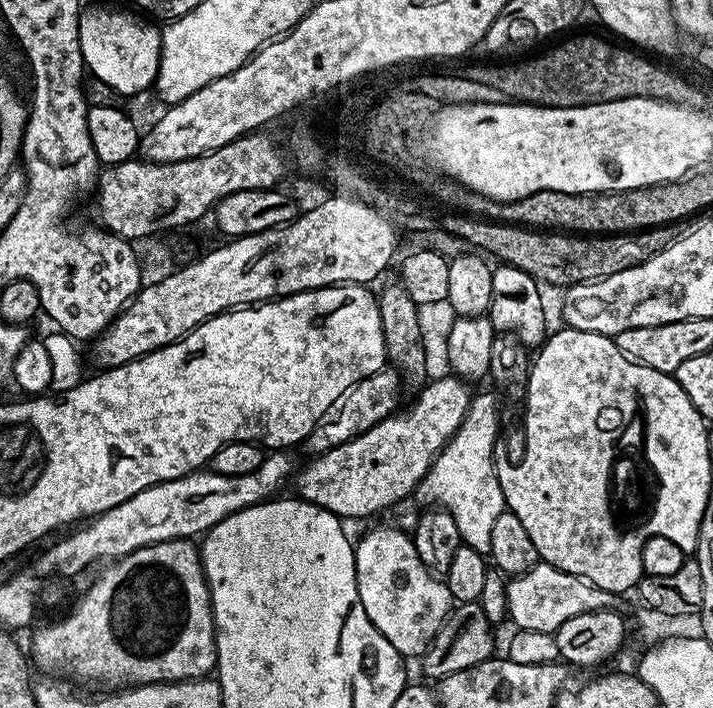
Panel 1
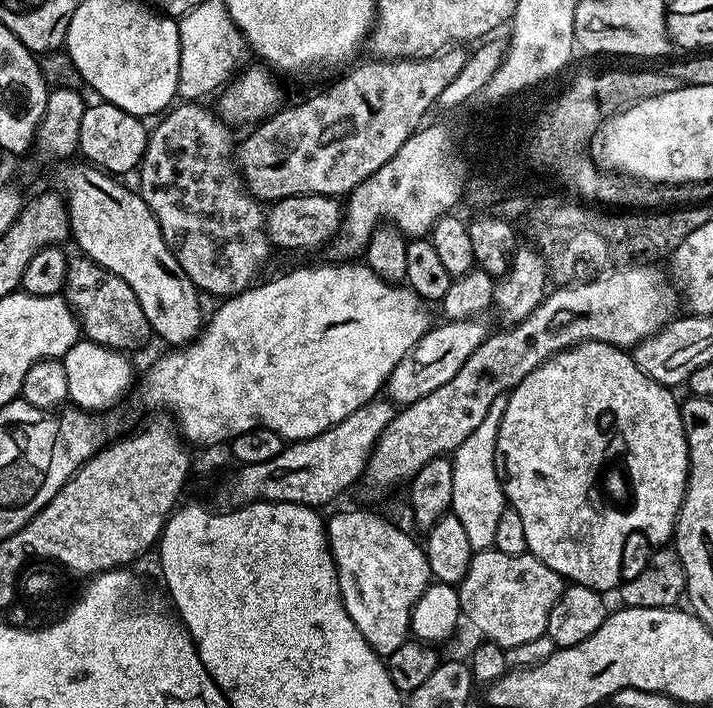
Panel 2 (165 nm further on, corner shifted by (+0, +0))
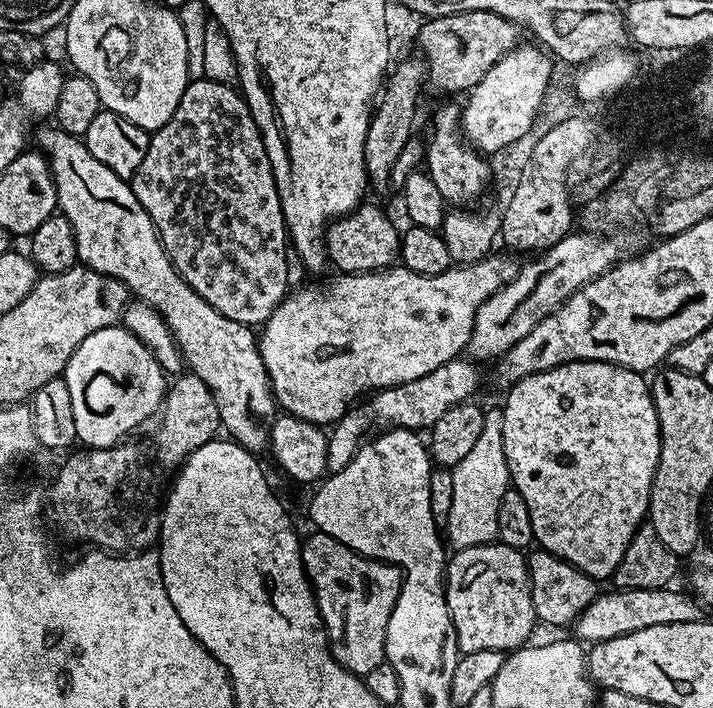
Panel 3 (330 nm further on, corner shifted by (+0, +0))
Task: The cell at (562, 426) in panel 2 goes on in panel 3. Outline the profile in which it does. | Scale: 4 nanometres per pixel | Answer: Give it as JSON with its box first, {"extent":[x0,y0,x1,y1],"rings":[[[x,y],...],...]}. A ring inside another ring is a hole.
{"extent":[502,360,660,582],"rings":[[[575,360],[545,372],[535,372],[507,389],[508,401],[502,404],[504,425],[504,453],[508,463],[508,479],[511,487],[517,488],[526,498],[526,506],[530,509],[530,526],[534,526],[534,541],[543,551],[554,554],[570,566],[582,570],[589,578],[597,582],[615,577],[618,562],[622,562],[622,554],[626,554],[626,546],[630,546],[630,538],[645,523],[650,502],[650,490],[654,482],[654,474],[660,457],[660,423],[654,410],[652,389],[649,381],[641,373],[623,368],[617,364],[607,364],[601,360]]]}

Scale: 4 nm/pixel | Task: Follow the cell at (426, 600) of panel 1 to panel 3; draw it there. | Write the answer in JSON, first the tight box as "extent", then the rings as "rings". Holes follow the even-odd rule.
{"extent":[300,530,402,677],"rings":[[[319,530],[313,533],[313,536],[303,537],[300,557],[312,584],[312,592],[316,595],[325,632],[340,632],[340,644],[333,643],[330,651],[346,671],[366,677],[370,670],[385,663],[386,626],[390,622],[394,602],[398,602],[402,573],[395,564],[359,556],[350,550],[350,546],[342,546],[338,538],[330,538],[330,534]]]}

